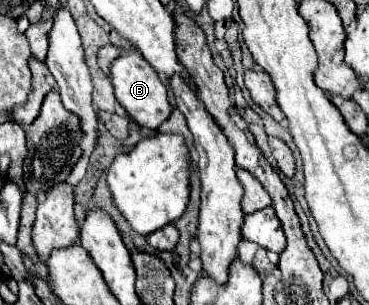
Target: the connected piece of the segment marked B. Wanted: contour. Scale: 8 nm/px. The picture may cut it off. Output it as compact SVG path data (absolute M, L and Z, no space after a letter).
M137 49L121 53L113 61L113 65L111 65L111 81L113 81L113 87L115 87L117 101L123 105L123 109L129 113L129 117L137 125L147 127L151 131L157 131L157 127L163 121L167 121L167 117L171 115L173 107L169 103L167 87L161 83L159 75L151 69L151 65L143 59L143 55Z

